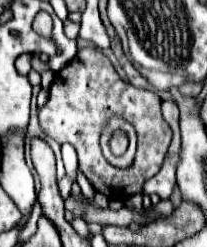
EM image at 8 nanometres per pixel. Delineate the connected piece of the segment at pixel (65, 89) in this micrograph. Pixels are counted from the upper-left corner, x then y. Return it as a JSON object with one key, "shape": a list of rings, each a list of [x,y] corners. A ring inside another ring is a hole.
{"shape":[[[100,48],[78,50],[78,54],[56,72],[50,86],[50,98],[40,108],[40,126],[58,144],[72,144],[78,152],[78,168],[94,190],[116,200],[128,200],[132,194],[142,192],[142,184],[158,174],[172,140],[172,130],[160,114],[158,94],[124,82]],[[110,114],[122,116],[136,128],[138,150],[128,168],[114,168],[102,154],[100,134],[108,124]]]}

